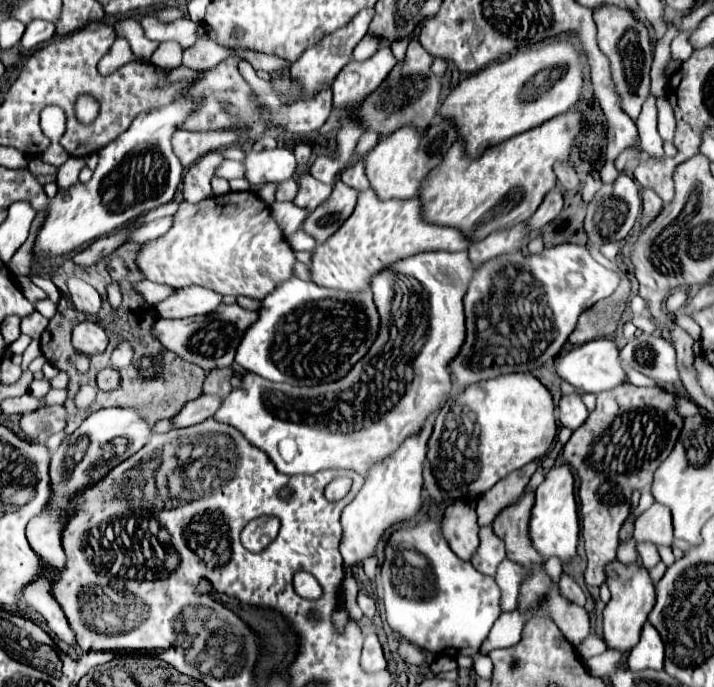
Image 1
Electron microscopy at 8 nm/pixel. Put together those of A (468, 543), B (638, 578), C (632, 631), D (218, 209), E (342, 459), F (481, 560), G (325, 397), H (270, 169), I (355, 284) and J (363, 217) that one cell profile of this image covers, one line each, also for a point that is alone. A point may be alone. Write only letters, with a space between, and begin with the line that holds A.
A
B C
D
E G
F
H
I J

